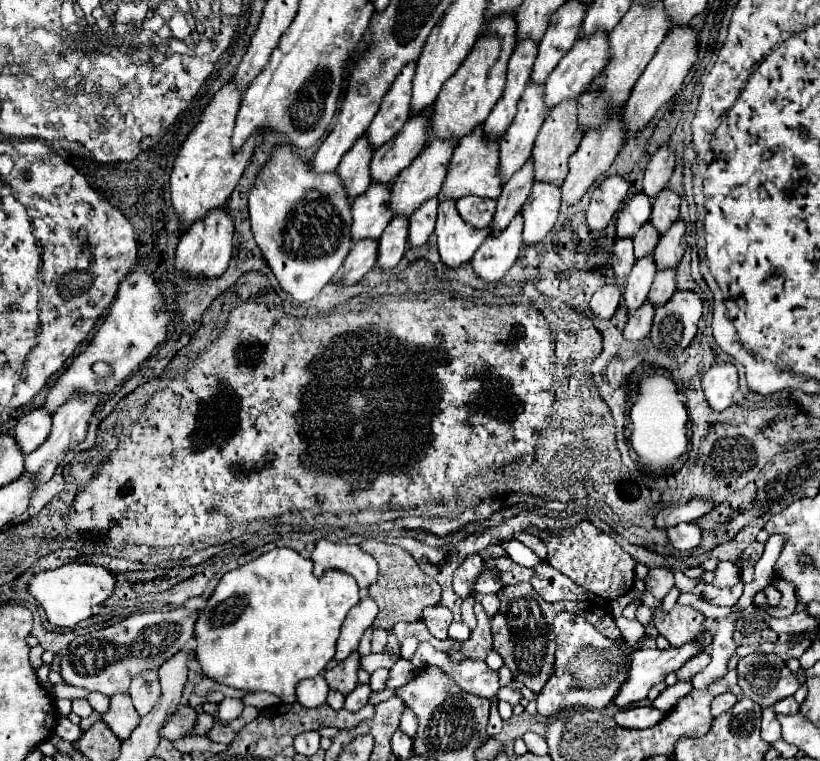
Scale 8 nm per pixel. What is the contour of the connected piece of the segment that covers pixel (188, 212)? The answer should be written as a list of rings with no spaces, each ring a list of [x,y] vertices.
[[[233,80],[223,84],[221,90],[205,106],[199,122],[189,132],[189,136],[185,138],[185,142],[181,144],[175,156],[175,164],[171,172],[171,198],[177,210],[177,216],[183,224],[183,230],[187,230],[195,220],[203,218],[209,210],[221,208],[227,204],[235,184],[239,182],[245,166],[253,156],[255,140],[259,134],[251,136],[251,140],[247,140],[247,144],[243,144],[239,152],[231,148],[235,116],[241,106],[241,98],[243,98],[243,90],[235,86]]]

